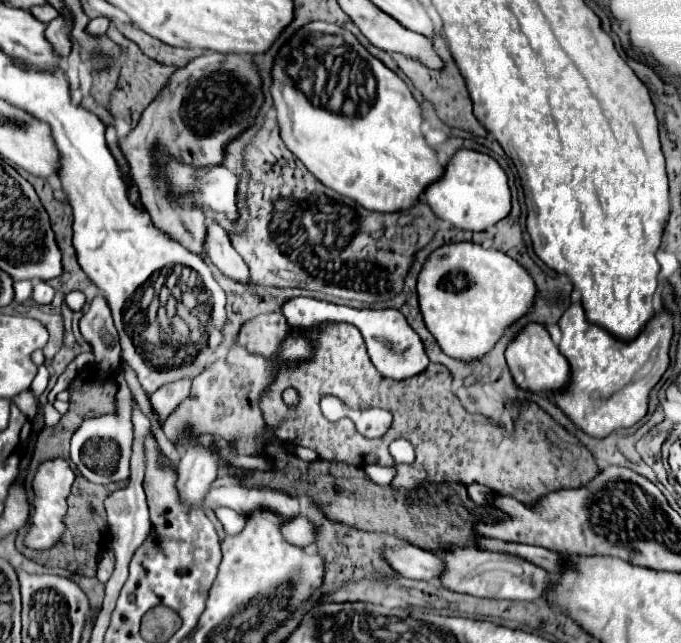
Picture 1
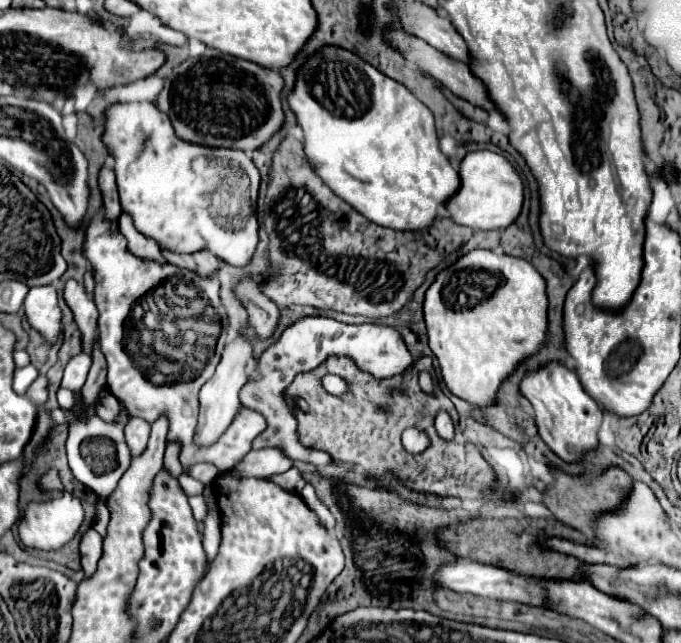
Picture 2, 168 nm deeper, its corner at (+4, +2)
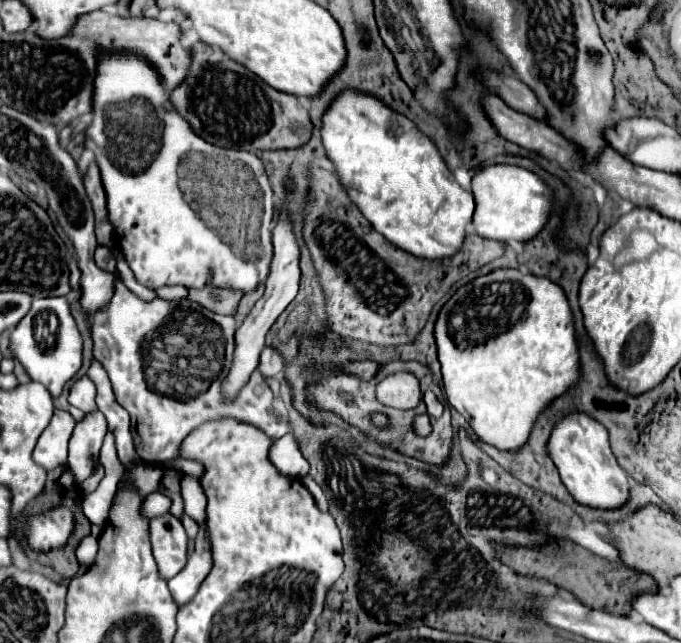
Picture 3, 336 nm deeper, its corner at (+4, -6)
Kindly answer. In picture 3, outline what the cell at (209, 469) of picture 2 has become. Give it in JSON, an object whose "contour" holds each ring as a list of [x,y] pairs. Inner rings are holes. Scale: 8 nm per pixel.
{"contour":[[[203,522],[195,538],[195,550],[189,556],[187,566],[181,570],[181,574],[169,580],[169,590],[177,606],[187,604],[193,598],[193,594],[197,594],[203,578],[211,572],[211,542],[207,532],[207,522]]]}

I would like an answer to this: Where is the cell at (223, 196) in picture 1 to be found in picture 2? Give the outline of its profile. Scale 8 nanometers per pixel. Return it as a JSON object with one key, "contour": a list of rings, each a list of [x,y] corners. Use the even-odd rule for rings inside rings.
{"contour":[[[119,102],[105,110],[105,132],[103,144],[115,158],[115,176],[119,188],[119,202],[123,212],[133,218],[137,232],[153,238],[159,248],[181,254],[195,254],[209,250],[231,266],[243,268],[255,254],[259,244],[259,222],[257,222],[257,194],[261,184],[261,174],[253,164],[251,156],[241,150],[197,146],[195,142],[185,142],[177,138],[169,116],[157,110],[153,102]],[[191,160],[199,160],[199,174]],[[227,164],[227,168],[223,166]],[[255,202],[255,204],[253,204]],[[219,224],[219,226],[217,226]]]}

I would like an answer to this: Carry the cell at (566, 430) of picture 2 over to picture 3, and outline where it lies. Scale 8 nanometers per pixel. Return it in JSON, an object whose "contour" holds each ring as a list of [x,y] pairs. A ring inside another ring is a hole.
{"contour":[[[571,412],[559,422],[555,422],[547,442],[547,450],[561,474],[563,484],[579,504],[591,508],[617,508],[627,500],[633,480],[611,454],[607,428],[601,426],[601,422],[597,422],[589,414]]]}

